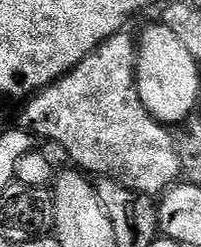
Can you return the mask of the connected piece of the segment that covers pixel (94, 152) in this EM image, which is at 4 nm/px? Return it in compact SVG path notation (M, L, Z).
M120 31L51 86L29 96L16 126L65 147L70 162L96 176L112 176L146 196L164 194L182 176L174 136L143 105L137 85L135 35Z

